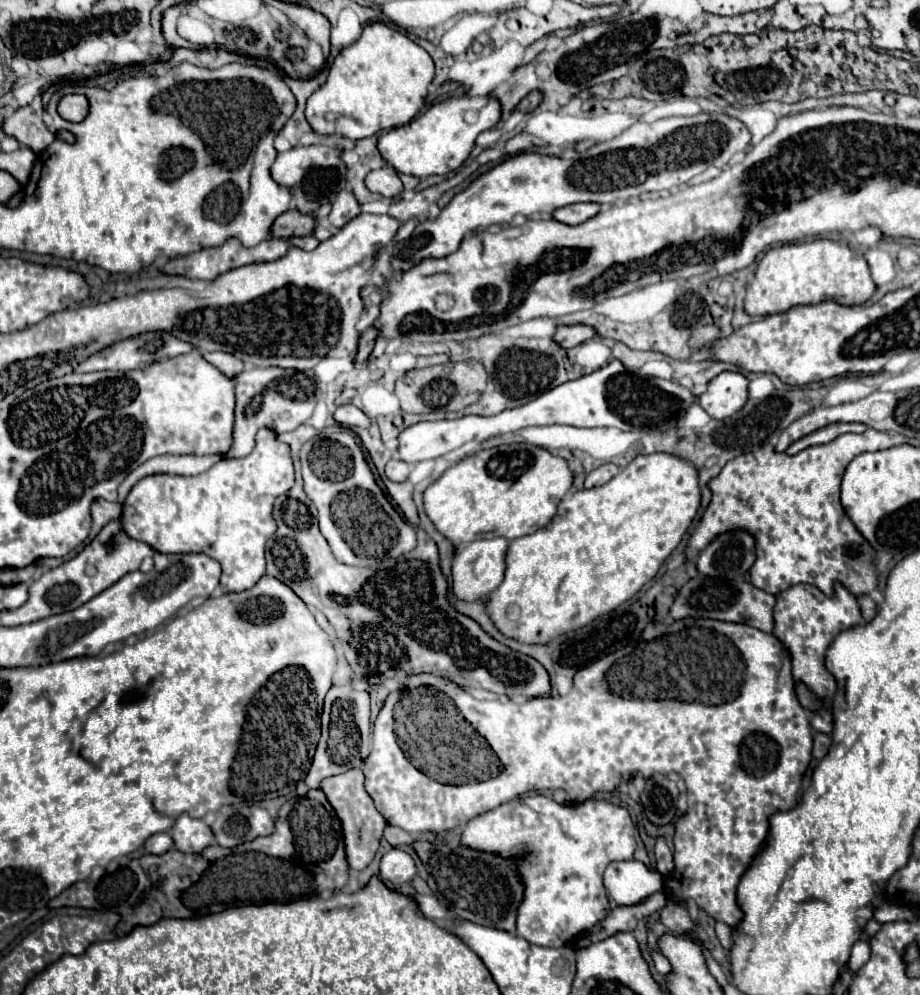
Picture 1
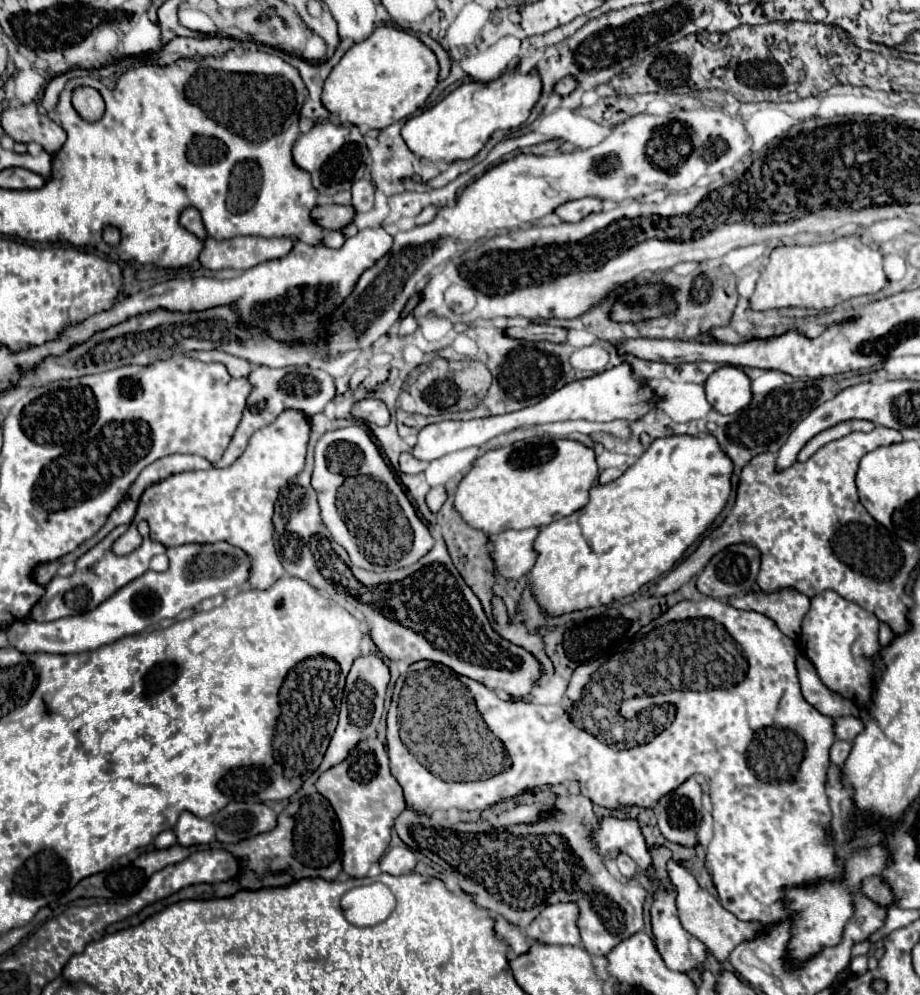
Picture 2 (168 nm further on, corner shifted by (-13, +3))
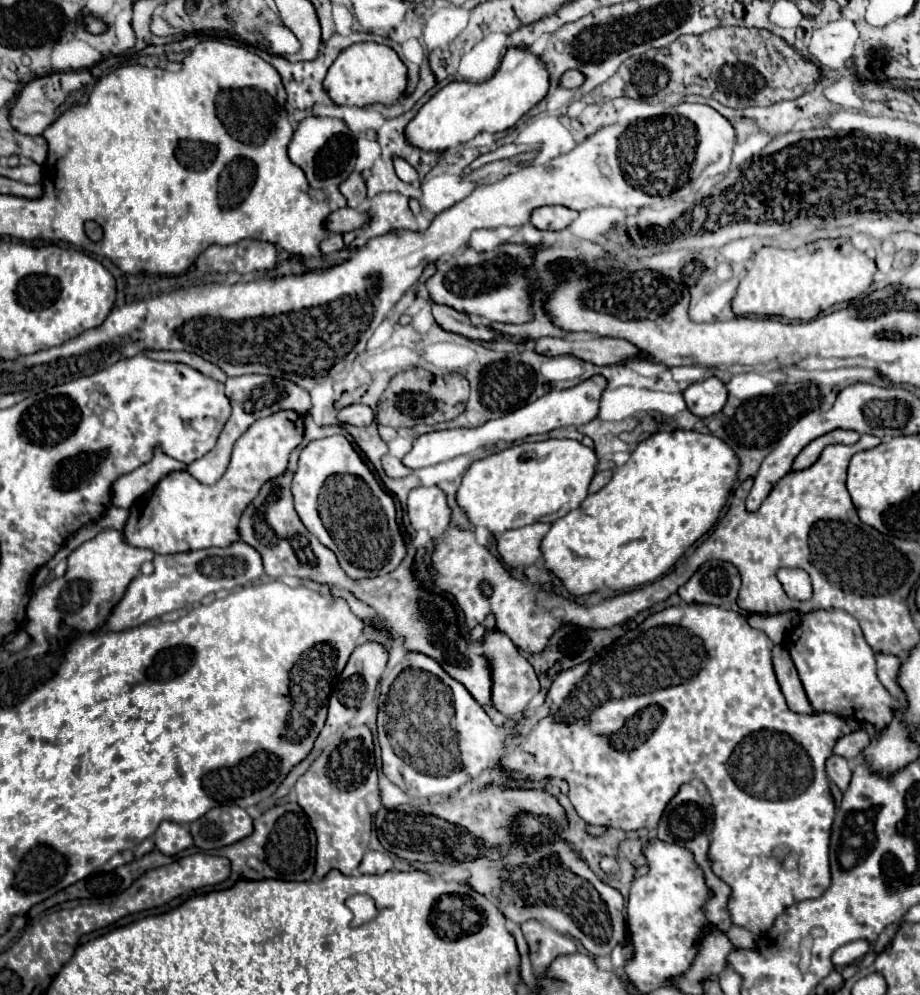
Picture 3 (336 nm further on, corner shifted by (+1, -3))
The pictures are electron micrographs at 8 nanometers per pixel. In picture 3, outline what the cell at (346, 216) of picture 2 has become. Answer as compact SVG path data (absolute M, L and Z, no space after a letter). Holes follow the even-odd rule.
M342 207L332 211L326 217L326 229L332 233L346 233L346 231L356 231L364 227L366 221L368 217L364 213L358 213L356 209L350 209L350 207Z

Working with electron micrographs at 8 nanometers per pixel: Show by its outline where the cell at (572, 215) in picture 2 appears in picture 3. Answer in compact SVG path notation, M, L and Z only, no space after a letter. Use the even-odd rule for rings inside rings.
M538 207L532 213L532 225L538 229L548 231L560 231L566 225L570 225L578 217L578 211L572 211L568 207Z

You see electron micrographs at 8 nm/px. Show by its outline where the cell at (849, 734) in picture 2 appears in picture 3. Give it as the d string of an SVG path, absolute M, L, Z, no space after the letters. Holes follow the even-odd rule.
M854 731L854 733L848 733L836 741L834 753L842 755L846 759L854 759L854 757L860 757L860 751L866 745L868 745L868 735L864 731Z

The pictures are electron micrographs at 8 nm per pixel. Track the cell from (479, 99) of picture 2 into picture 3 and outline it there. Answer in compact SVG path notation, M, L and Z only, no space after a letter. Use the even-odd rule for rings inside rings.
M508 49L492 79L484 83L466 83L466 81L448 83L428 103L424 103L424 107L404 129L404 135L408 135L408 143L412 143L414 147L420 147L422 151L446 151L462 143L468 143L478 133L484 133L484 131L500 133L514 127L518 119L524 113L528 113L546 93L548 93L548 73L544 69L544 63L538 57L532 57L526 49Z

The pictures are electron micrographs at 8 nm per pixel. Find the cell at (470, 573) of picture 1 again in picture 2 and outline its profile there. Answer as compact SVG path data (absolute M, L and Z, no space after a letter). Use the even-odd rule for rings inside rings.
M538 527L520 529L520 531L504 531L492 535L492 559L502 577L520 579L526 575L536 563L534 541L540 533Z

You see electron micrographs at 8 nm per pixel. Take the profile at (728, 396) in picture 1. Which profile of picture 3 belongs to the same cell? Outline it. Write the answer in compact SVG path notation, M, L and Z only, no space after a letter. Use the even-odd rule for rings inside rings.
M708 377L704 381L692 383L684 391L684 399L688 403L688 409L696 417L710 417L724 409L724 403L728 399L728 389L718 377Z

